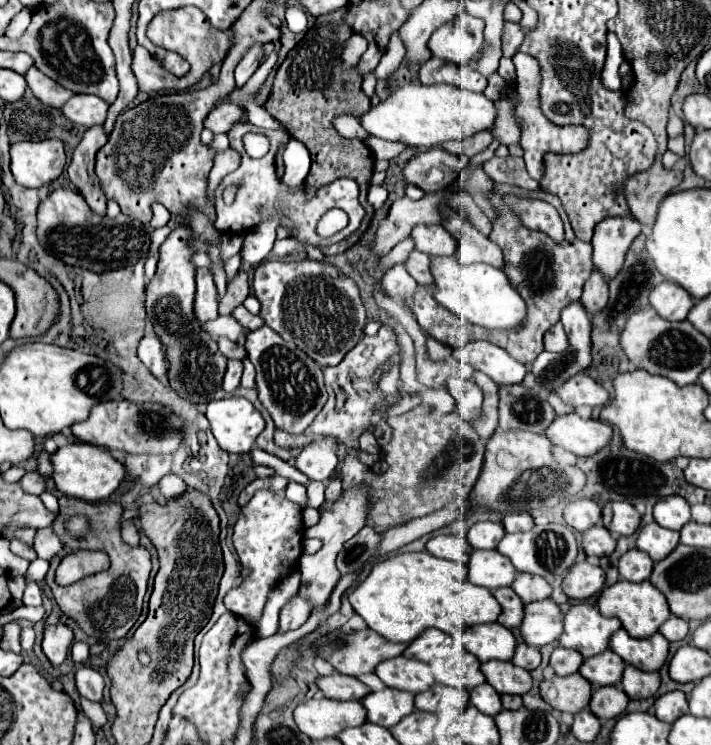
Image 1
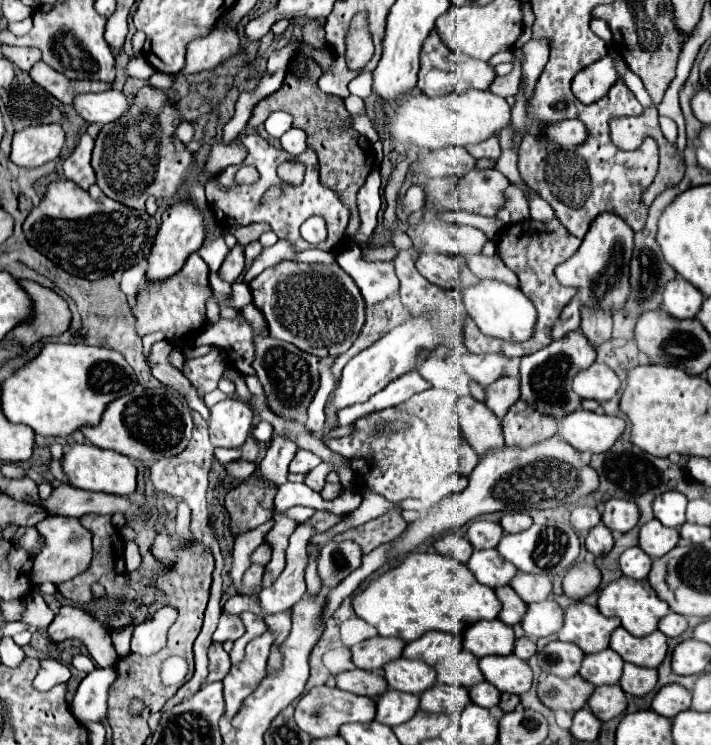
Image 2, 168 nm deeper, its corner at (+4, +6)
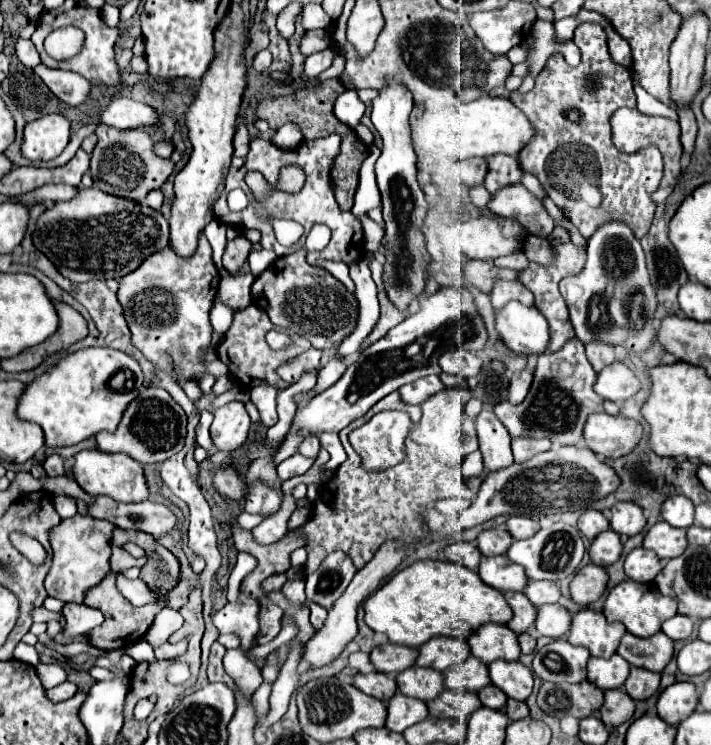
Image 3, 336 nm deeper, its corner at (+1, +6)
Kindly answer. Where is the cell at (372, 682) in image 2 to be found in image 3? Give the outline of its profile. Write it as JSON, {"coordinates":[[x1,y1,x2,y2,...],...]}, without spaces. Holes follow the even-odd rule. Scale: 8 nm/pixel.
{"coordinates":[[369,672,369,674,355,674,353,676,353,686,361,692,365,692,367,696,373,696,377,700,381,700,383,704,387,704,391,700,391,696,397,690,395,678,389,674,381,674,381,672]]}

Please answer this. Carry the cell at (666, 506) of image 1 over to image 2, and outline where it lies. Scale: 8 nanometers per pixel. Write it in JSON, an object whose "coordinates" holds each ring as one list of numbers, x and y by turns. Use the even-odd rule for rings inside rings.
{"coordinates":[[664,492,654,500,654,518,664,526,682,526,686,522,686,496,680,492]]}

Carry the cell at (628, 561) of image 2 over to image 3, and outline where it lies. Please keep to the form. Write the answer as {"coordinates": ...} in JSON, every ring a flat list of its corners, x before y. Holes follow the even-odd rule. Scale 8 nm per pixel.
{"coordinates":[[635,548,625,558,625,574,635,582,651,582,661,570,661,560,647,548]]}

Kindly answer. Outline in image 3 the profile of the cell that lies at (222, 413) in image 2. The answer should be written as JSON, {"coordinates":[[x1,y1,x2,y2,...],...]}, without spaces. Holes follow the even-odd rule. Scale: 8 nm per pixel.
{"coordinates":[[229,402,213,412,211,424,211,440,219,450,233,452,245,444,247,432,251,426,251,418,243,406,243,402]]}

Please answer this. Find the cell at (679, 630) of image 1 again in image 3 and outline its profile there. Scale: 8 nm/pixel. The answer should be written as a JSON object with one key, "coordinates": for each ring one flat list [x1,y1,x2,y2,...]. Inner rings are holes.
{"coordinates":[[675,614,673,618,663,622,663,632,671,640,685,640,685,638,689,638,691,630,693,630,693,620,683,616,683,614]]}

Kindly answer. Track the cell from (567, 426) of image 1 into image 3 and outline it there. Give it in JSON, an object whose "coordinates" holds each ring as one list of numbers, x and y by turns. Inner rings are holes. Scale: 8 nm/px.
{"coordinates":[[605,412,591,414,585,422,585,428,583,428,585,446,589,450,593,450,595,454,603,456,603,458,621,458,621,456,625,456,627,452,631,452,637,446,641,436,643,436,643,426,639,422,629,420,625,416,609,416]]}

